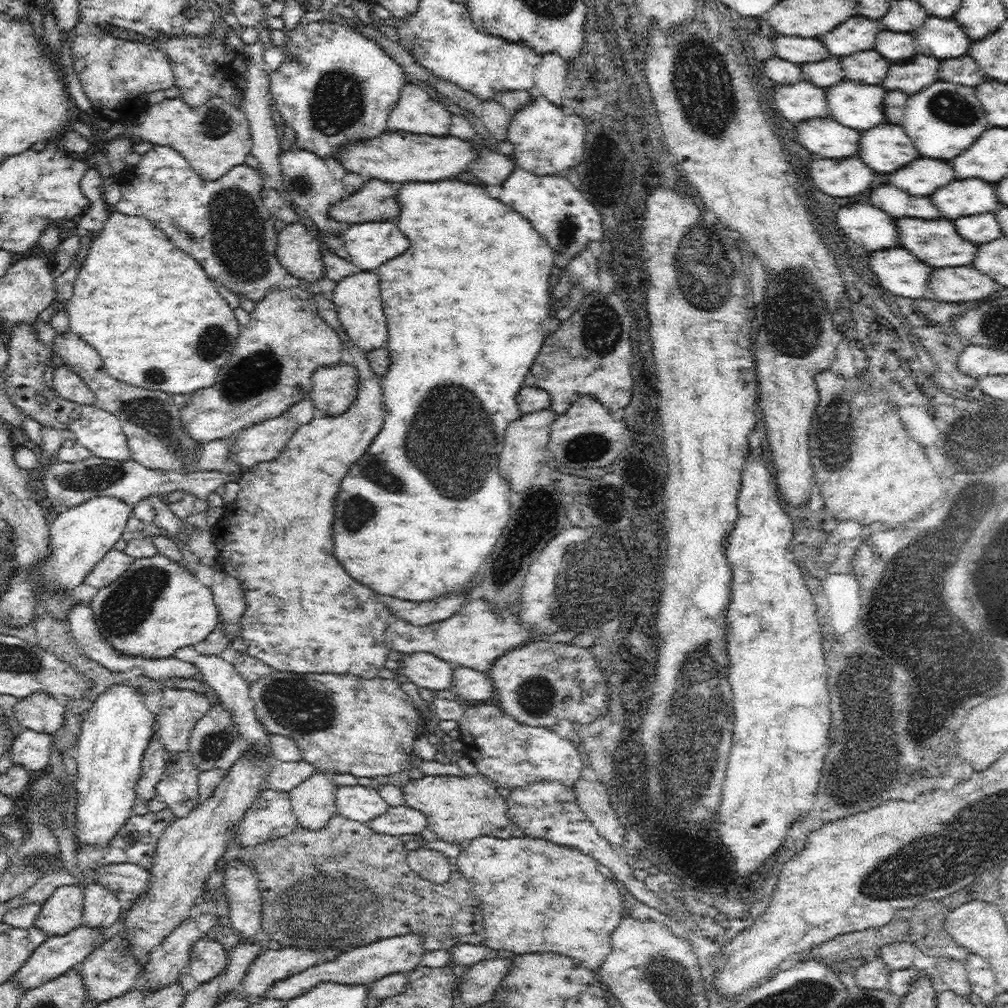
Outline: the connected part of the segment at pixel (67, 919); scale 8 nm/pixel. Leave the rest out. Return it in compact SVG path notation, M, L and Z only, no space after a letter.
M78 884L55 888L52 896L41 904L34 927L48 937L72 932L83 924L83 898L83 888Z

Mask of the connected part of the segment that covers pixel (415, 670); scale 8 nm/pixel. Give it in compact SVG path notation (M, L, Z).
M418 652L406 655L396 665L402 679L432 692L450 690L454 681L454 665L432 654Z

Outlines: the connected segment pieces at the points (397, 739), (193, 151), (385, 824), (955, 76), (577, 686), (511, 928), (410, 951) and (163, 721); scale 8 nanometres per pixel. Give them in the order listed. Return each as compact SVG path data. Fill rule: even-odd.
M272 670L269 676L251 684L249 697L254 702L256 719L268 734L281 734L294 740L300 747L301 759L313 764L320 773L351 774L357 779L366 777L373 780L405 770L426 776L463 776L454 760L445 765L435 760L422 760L414 753L412 742L425 734L421 726L424 718L399 683L401 679L375 677L368 680L354 674L299 674Z
M182 97L165 98L159 103L148 106L142 122L129 121L127 126L114 126L106 131L113 140L120 134L138 136L153 145L169 146L179 152L200 179L218 180L227 174L232 167L245 164L246 156L253 147L251 128L244 110L236 107L222 97L210 97L205 103L192 107Z
M406 804L390 807L388 812L376 816L368 824L378 834L392 836L420 834L424 828L428 827L426 815Z
M960 56L940 62L940 81L950 80L967 87L977 87L987 79L988 76L980 70L980 66L970 56Z
M532 641L504 654L488 671L495 692L499 694L501 709L522 724L552 727L567 719L575 725L594 722L608 706L606 694L606 678L600 672L596 660L587 649L571 646L566 643Z
M482 835L473 838L467 848L463 848L461 853L454 860L455 869L462 872L470 882L474 892L479 896L482 905L482 916L484 925L484 938L482 944L489 948L492 953L505 953L510 956L522 955L528 953L558 952L562 956L570 956L581 960L588 970L596 969L604 962L604 959L610 952L610 932L616 928L622 916L622 895L619 883L616 879L605 878L599 871L596 861L591 856L582 854L573 846L566 846L550 842L538 837L516 837L496 838L493 836Z
M402 933L401 935L378 939L374 942L360 945L358 948L348 948L334 960L316 964L302 972L298 972L298 974L273 982L263 998L289 1001L303 995L320 981L369 985L387 974L410 974L421 964L424 953L424 935L422 933Z
M164 688L162 712L156 718L156 734L166 748L167 755L184 752L196 722L211 706L211 697L192 690Z

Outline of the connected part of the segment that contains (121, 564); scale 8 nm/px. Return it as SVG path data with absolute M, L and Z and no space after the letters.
M110 549L86 575L83 583L98 589L104 588L104 585L109 585L122 576L130 568L134 559L124 551Z

